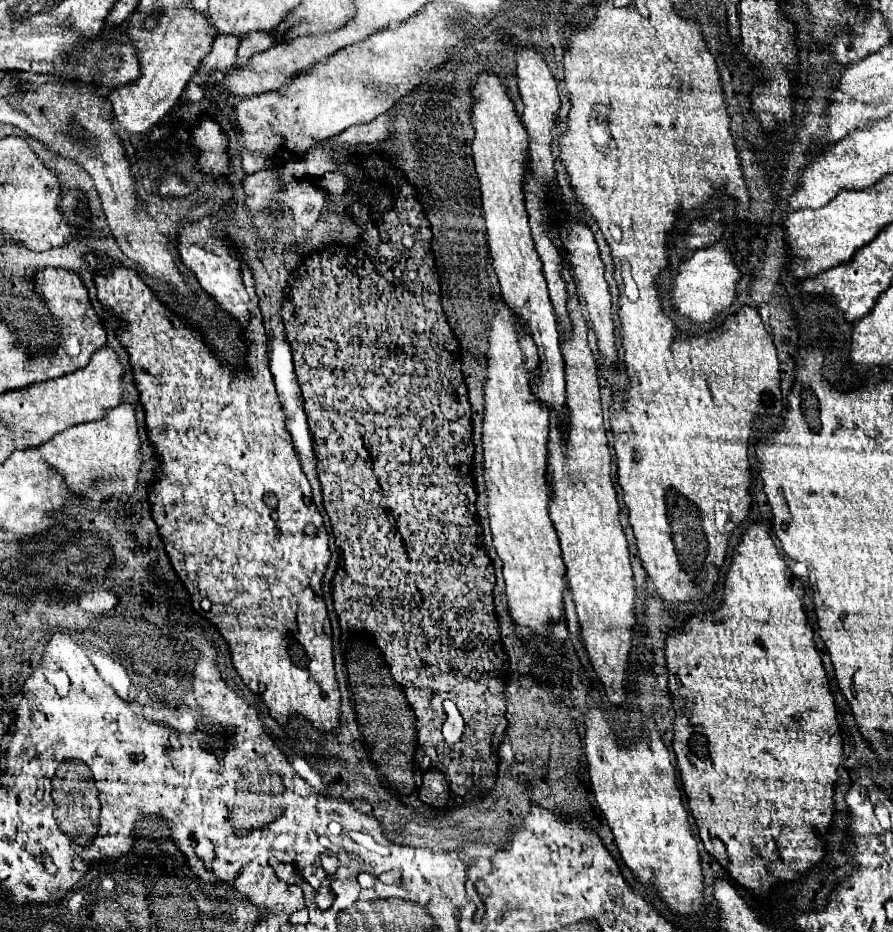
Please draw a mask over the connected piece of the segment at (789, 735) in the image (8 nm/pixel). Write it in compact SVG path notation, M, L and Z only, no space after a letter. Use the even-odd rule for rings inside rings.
M752 524L746 534L742 536L742 542L736 546L734 560L730 566L730 572L726 576L726 588L724 588L724 602L716 612L708 614L694 614L684 622L682 632L676 632L666 642L666 666L668 666L668 684L670 684L670 696L672 696L672 708L676 712L674 718L674 752L678 756L678 768L684 784L684 792L688 796L688 806L694 816L694 822L698 826L698 834L702 838L704 848L714 860L722 860L722 868L730 874L732 880L736 880L742 888L754 892L754 896L764 902L766 896L774 890L778 884L790 884L800 878L804 878L812 868L820 866L824 860L826 850L826 834L832 826L836 804L834 804L834 786L838 784L838 766L844 758L842 746L842 734L836 720L836 708L834 698L830 694L828 678L820 660L820 654L814 646L814 632L812 626L806 620L806 612L802 606L802 582L792 574L792 570L786 566L782 556L778 554L772 538L760 524Z

